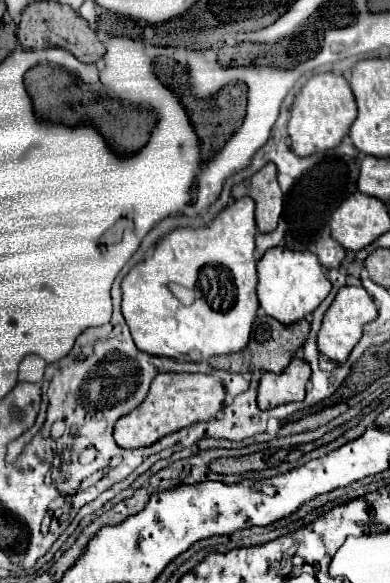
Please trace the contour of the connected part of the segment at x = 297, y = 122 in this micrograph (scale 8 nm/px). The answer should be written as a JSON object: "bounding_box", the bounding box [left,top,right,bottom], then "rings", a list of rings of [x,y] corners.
{"bounding_box":[288,72,358,156],"rings":[[[334,72],[312,76],[308,84],[296,94],[290,114],[292,116],[288,122],[288,136],[296,156],[310,156],[318,150],[328,150],[338,146],[340,140],[348,134],[354,118],[358,116],[350,84],[342,74]]]}

